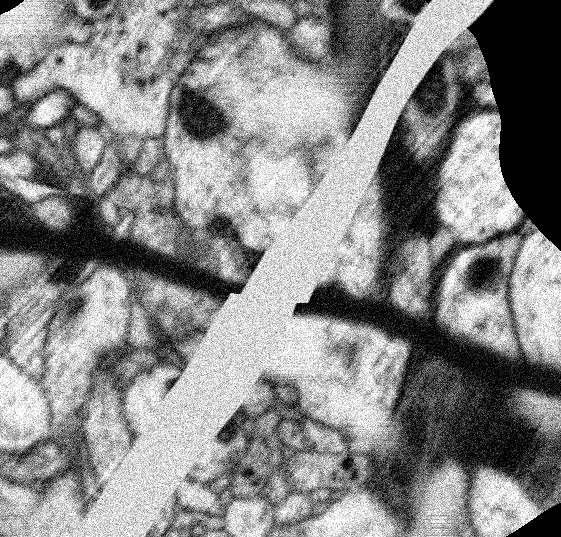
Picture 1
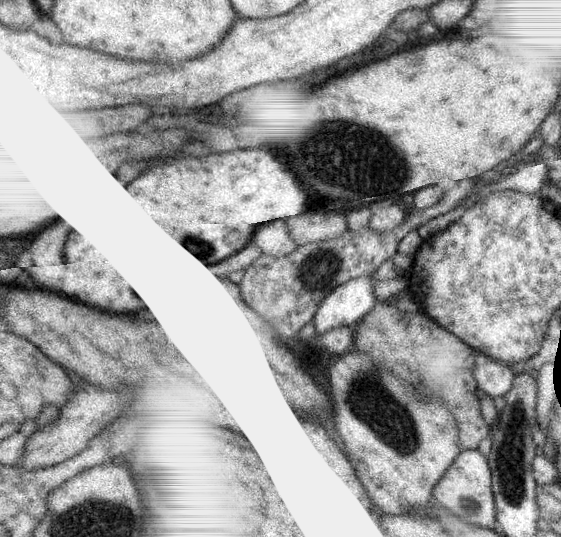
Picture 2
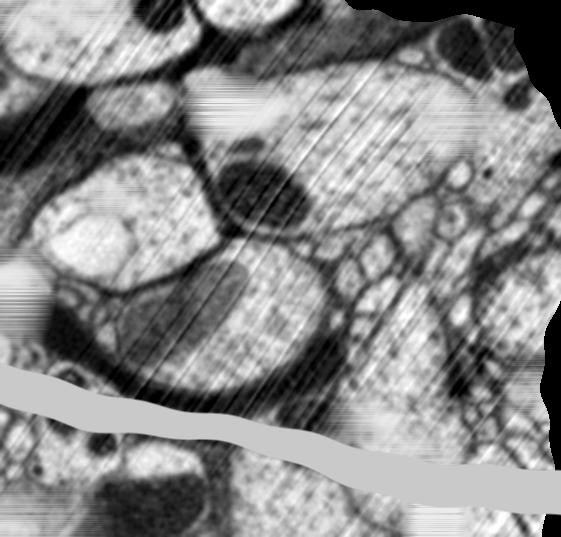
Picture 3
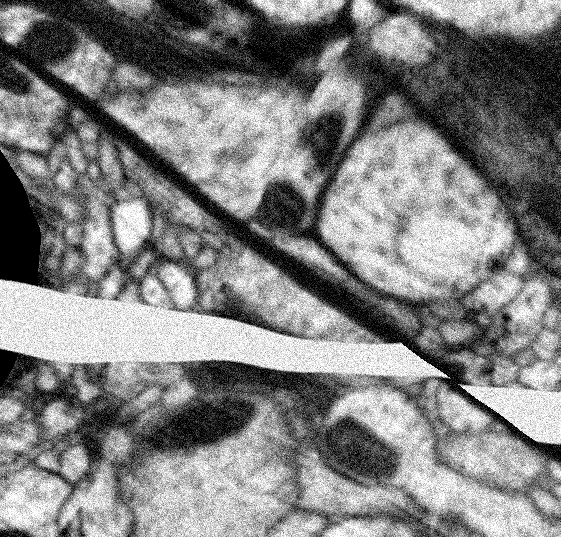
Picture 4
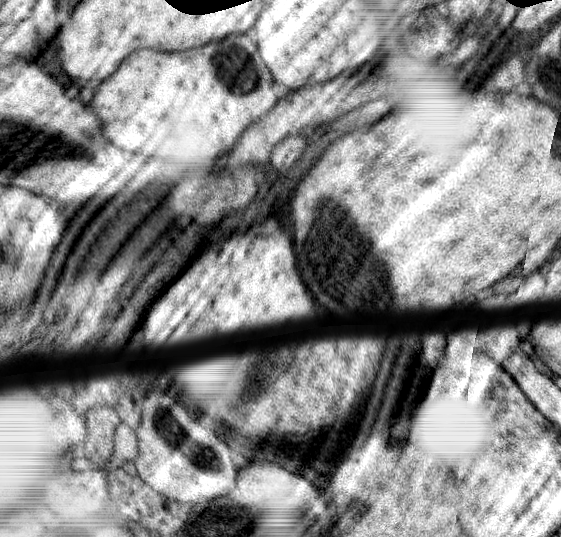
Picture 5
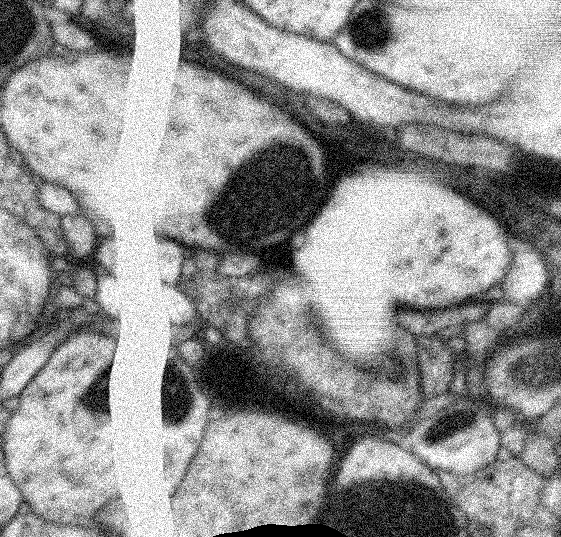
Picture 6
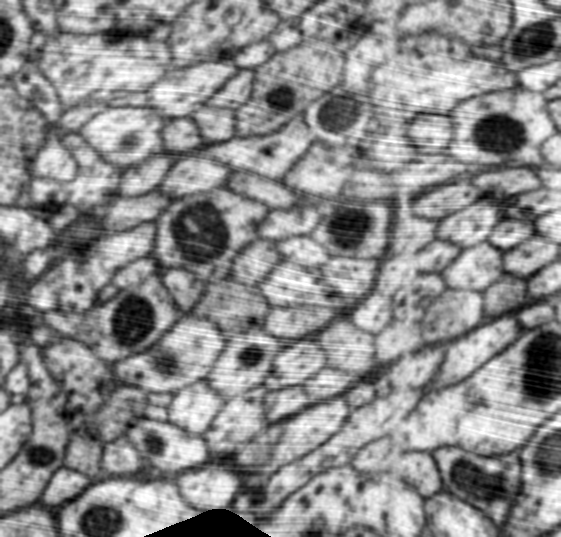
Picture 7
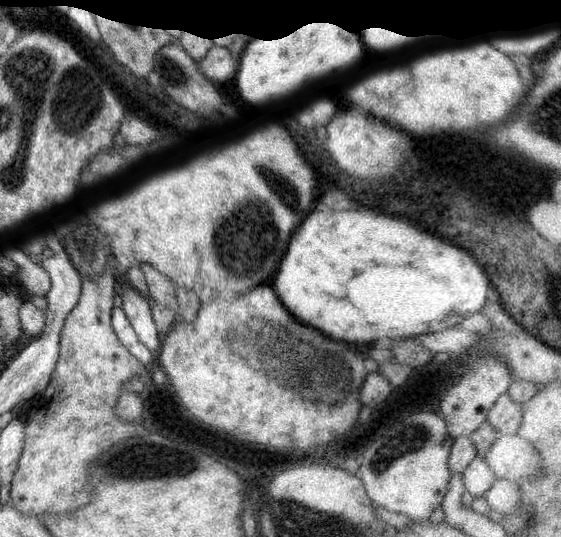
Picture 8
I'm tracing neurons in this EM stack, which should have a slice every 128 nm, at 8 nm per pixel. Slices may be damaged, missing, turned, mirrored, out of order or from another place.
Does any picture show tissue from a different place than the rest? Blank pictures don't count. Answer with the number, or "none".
7

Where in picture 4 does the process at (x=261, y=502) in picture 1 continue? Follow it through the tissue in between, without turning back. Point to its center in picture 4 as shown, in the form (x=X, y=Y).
(x=542, y=376)

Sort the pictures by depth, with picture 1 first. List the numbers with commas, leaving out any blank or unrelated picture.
1, 4, 8, 3, 5, 6, 2

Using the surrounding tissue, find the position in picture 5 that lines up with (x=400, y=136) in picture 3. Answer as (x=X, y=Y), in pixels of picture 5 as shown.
(x=499, y=202)

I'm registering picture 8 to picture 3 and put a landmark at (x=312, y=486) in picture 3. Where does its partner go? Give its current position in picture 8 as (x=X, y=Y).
(x=161, y=497)

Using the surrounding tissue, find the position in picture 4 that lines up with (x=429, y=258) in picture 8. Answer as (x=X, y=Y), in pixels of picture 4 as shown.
(x=467, y=195)

